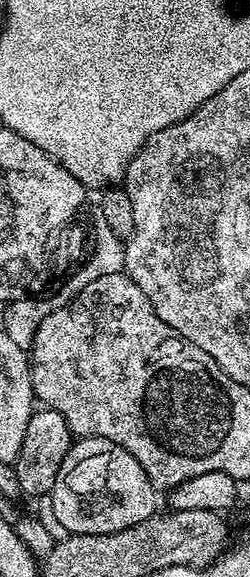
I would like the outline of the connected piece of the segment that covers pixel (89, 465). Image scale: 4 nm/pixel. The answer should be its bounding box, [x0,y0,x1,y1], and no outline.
[49,436,157,536]

